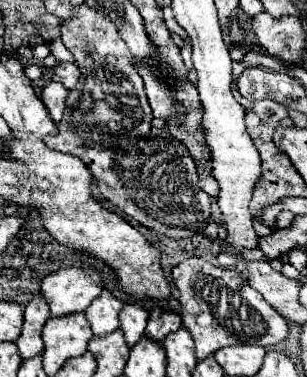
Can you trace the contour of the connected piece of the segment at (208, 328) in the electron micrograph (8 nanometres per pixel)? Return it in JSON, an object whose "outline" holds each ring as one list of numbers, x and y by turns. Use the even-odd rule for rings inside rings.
{"outline":[[191,257,175,265,171,277,175,277,183,327,195,339,197,359,205,359,227,345,275,345,289,333,287,321,237,271]]}

